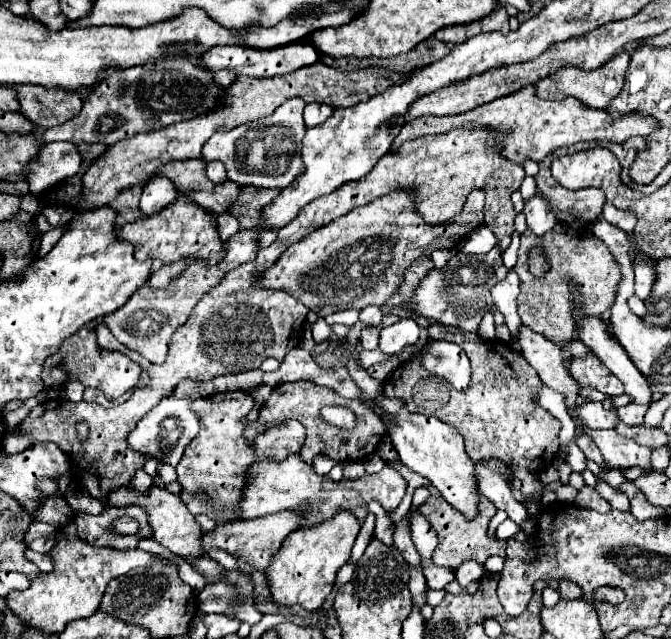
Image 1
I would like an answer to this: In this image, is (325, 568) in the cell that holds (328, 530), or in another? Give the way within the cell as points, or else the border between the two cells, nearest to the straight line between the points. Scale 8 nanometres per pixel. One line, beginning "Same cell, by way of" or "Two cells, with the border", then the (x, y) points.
Same cell, by way of (334, 558)

